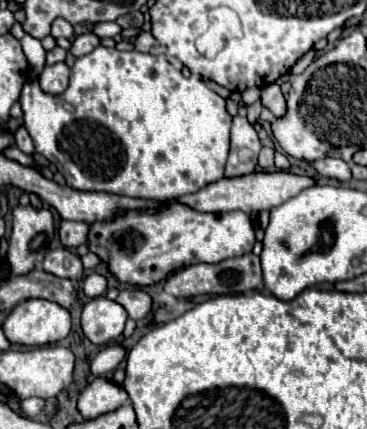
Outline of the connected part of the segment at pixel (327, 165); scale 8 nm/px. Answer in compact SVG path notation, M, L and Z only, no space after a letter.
M319 158L313 162L313 168L325 176L325 178L333 178L333 180L339 180L339 182L347 182L351 180L351 170L349 170L349 164L341 158Z

